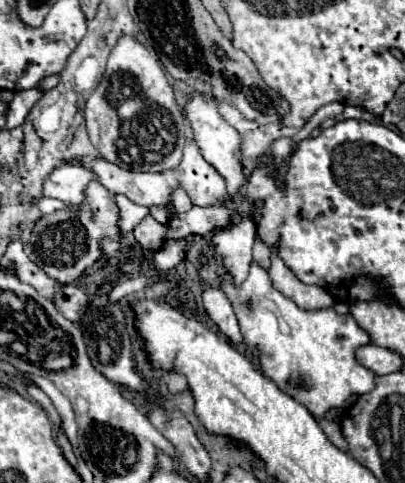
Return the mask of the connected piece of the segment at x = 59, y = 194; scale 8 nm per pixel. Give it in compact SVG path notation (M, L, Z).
M67 163L57 167L43 185L43 195L61 199L71 205L83 203L83 191L87 189L87 183L95 179L95 173L83 165Z

